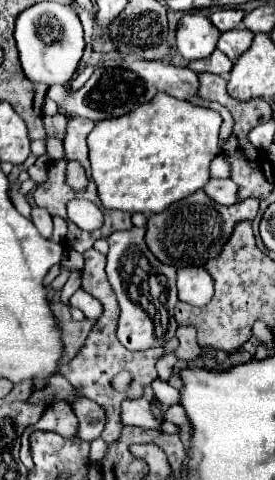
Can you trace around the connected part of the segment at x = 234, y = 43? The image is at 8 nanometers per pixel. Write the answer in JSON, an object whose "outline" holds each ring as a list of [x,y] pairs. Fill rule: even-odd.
{"outline":[[[239,27],[235,31],[221,33],[217,49],[221,49],[231,61],[237,61],[237,57],[251,47],[251,41],[253,41],[253,33],[247,31],[245,27]]]}

